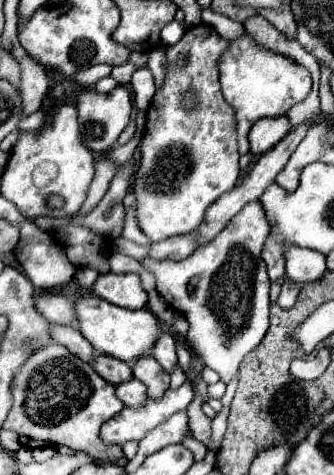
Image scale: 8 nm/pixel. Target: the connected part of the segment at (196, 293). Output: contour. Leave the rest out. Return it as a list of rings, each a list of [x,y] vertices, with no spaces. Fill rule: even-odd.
[[[252,201],[244,205],[210,243],[200,245],[190,257],[182,261],[146,257],[140,261],[142,267],[156,277],[156,291],[190,323],[186,335],[190,347],[200,353],[204,365],[214,369],[225,384],[237,376],[244,355],[264,339],[270,327],[270,279],[266,275],[266,263],[262,261],[268,233],[270,223],[262,203]]]

